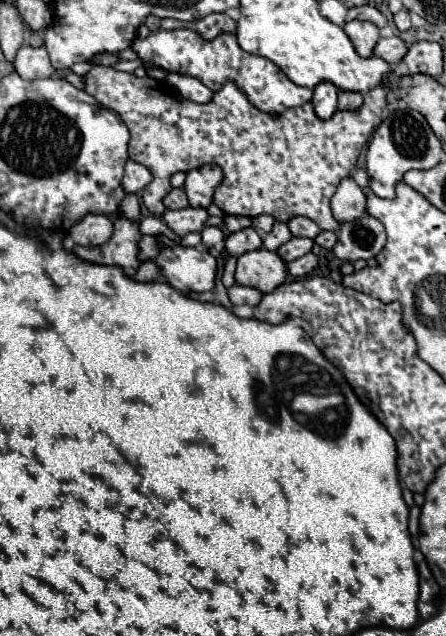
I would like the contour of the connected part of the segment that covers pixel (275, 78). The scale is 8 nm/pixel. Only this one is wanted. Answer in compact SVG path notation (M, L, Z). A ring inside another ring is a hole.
M159 29L151 33L147 39L135 39L133 49L137 51L143 67L159 67L163 71L175 71L183 75L197 77L203 81L211 91L217 91L225 81L235 81L239 89L249 97L249 101L267 113L283 113L289 107L299 107L305 101L311 101L313 89L295 85L273 61L257 55L245 53L235 35L221 35L213 41L201 39L197 33L189 29L175 29L165 31Z

